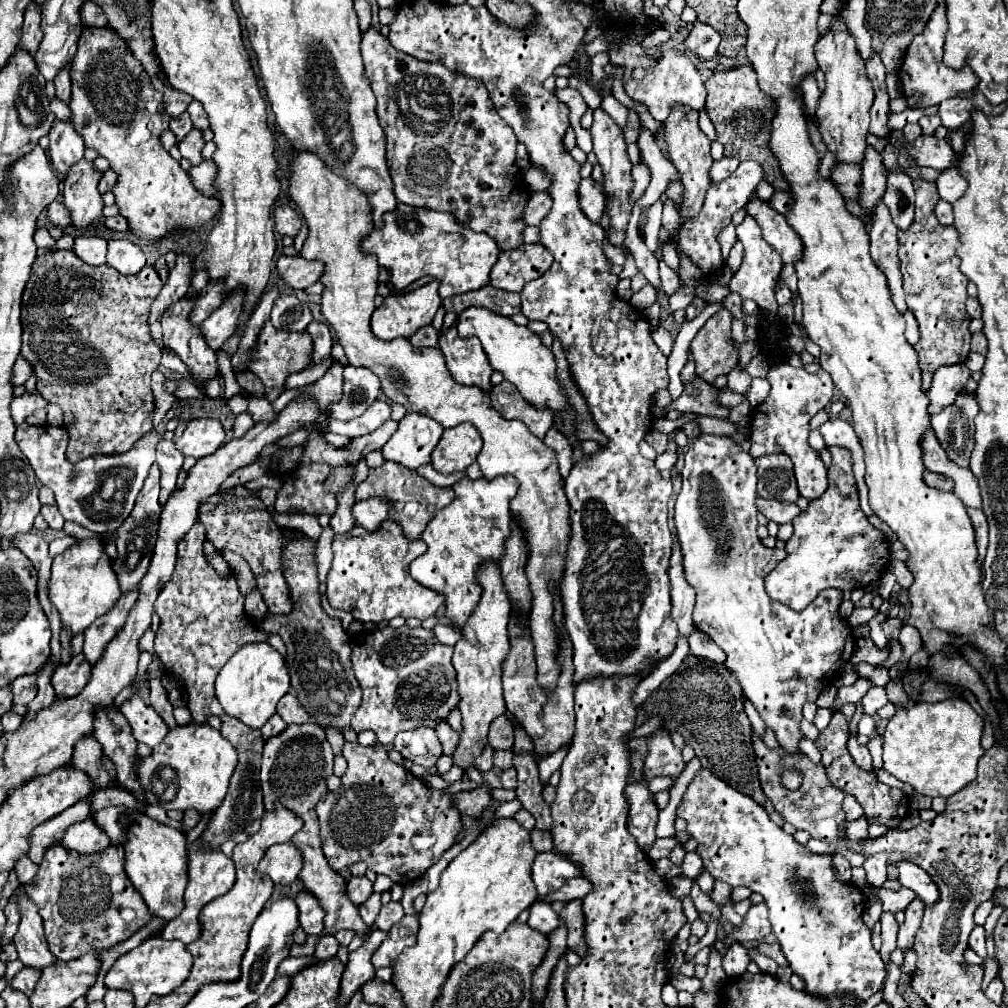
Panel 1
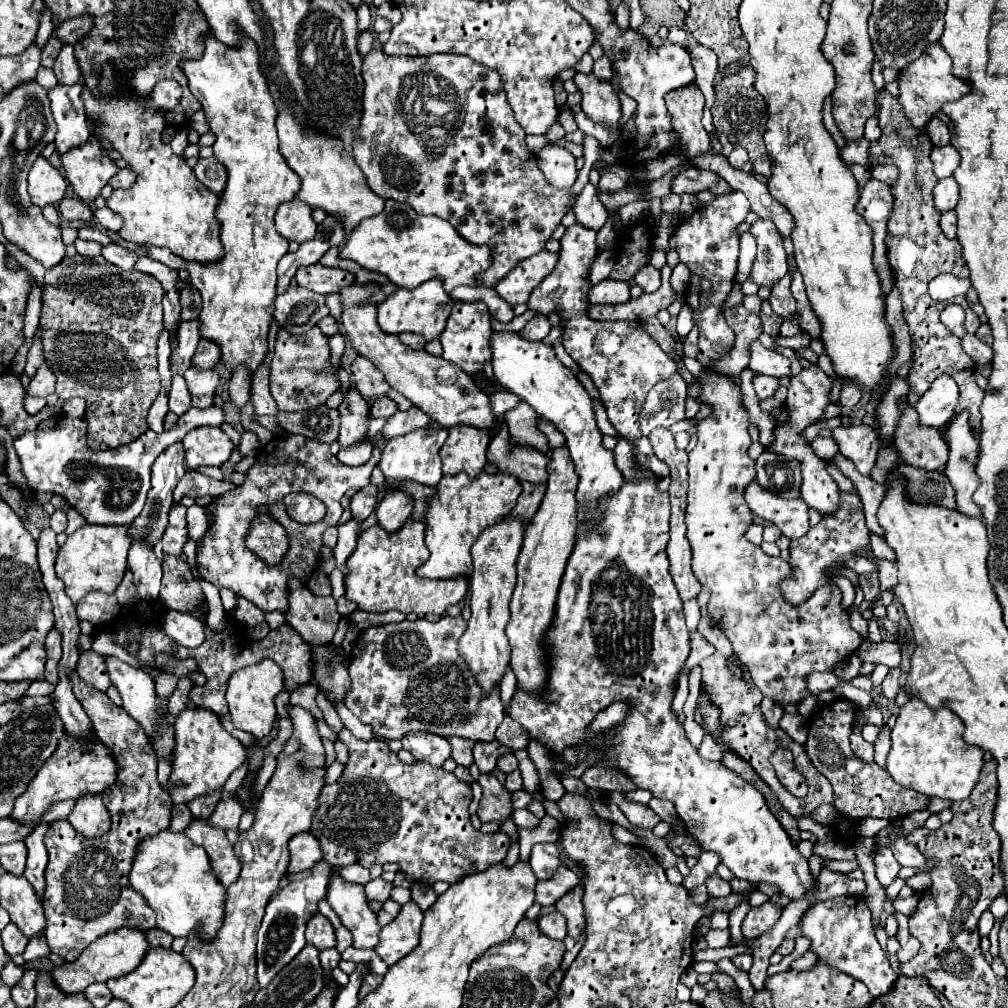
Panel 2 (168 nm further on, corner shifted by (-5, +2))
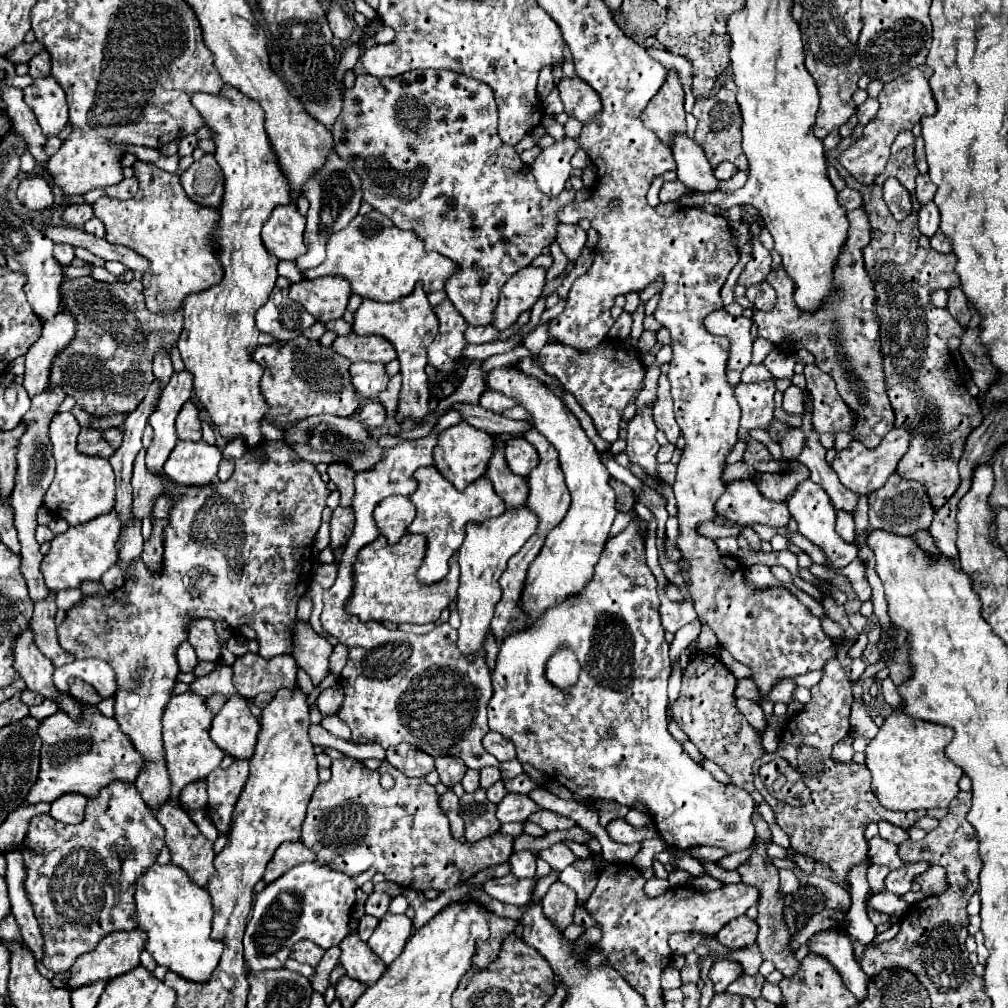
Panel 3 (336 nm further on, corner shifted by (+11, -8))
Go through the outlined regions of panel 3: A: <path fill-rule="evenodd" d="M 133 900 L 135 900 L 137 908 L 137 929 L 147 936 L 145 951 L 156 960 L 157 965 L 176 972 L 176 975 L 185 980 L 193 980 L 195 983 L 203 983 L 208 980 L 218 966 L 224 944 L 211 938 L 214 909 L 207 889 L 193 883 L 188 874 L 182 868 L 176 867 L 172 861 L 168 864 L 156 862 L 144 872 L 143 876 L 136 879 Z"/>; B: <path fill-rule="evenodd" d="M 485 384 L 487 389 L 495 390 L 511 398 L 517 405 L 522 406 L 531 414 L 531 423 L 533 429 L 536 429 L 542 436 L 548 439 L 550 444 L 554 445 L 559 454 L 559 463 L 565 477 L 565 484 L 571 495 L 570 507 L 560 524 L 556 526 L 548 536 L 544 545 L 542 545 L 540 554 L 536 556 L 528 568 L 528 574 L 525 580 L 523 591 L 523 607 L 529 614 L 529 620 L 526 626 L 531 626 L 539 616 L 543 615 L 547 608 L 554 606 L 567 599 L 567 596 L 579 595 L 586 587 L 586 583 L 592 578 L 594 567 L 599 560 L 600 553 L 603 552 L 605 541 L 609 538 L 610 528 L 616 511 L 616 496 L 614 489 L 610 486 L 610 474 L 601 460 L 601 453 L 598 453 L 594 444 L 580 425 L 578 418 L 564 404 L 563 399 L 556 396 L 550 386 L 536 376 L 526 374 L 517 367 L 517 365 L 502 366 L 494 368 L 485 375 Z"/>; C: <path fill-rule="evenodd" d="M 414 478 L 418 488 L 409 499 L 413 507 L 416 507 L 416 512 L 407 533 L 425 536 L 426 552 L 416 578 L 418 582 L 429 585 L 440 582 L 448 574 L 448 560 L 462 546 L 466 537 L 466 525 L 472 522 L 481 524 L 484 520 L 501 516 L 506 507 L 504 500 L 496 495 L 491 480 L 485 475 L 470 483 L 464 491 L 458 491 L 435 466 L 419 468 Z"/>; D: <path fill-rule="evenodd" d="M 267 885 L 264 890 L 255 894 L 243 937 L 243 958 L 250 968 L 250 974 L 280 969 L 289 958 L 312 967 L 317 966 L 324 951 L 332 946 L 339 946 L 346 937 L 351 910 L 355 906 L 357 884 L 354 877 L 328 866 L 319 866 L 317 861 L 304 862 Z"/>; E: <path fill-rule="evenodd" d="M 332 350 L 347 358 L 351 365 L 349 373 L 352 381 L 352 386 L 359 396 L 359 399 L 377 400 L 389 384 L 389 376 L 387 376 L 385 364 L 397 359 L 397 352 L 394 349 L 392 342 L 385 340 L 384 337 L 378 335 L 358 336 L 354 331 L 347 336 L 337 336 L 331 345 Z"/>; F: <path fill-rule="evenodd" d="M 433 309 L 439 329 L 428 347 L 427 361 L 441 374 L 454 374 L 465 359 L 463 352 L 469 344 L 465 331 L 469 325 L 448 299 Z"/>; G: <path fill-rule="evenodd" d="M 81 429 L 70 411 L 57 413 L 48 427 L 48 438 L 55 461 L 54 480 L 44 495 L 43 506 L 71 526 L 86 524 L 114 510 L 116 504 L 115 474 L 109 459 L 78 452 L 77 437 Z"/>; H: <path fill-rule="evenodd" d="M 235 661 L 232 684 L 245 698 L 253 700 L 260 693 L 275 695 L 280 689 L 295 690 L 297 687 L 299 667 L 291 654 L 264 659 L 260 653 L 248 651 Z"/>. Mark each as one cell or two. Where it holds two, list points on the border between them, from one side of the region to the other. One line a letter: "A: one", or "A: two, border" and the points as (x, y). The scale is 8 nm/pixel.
A: one
B: one
C: one
D: two, border (324, 950), (317, 943), (302, 938), (290, 949), (289, 957)
E: two, border (351, 363), (357, 361), (379, 361), (384, 364)
F: one
G: one
H: one

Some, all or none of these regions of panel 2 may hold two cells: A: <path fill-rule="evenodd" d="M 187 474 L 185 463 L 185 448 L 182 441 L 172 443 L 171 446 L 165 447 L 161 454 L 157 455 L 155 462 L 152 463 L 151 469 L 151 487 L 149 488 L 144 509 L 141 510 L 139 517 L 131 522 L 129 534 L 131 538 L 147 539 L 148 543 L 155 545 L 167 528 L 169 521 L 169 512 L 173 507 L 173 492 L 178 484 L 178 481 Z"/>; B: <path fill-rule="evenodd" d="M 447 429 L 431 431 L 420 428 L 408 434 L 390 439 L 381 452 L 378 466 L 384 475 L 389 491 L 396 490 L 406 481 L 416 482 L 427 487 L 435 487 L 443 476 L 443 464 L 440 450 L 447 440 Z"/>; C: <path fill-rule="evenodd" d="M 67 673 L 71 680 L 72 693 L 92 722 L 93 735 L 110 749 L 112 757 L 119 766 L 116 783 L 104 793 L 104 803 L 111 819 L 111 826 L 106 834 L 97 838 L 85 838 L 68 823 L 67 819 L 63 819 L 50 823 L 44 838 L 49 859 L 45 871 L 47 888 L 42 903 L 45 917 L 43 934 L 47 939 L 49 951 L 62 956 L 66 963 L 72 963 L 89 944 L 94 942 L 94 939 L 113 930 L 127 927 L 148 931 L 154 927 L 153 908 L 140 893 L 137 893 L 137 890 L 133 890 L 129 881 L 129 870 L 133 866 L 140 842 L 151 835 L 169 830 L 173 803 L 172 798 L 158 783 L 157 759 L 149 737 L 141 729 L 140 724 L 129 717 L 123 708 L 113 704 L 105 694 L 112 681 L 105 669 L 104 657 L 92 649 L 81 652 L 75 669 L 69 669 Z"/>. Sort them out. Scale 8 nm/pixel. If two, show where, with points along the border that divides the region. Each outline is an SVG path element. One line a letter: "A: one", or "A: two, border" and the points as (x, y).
A: one
B: one
C: two, border (75, 668), (82, 680), (104, 693)

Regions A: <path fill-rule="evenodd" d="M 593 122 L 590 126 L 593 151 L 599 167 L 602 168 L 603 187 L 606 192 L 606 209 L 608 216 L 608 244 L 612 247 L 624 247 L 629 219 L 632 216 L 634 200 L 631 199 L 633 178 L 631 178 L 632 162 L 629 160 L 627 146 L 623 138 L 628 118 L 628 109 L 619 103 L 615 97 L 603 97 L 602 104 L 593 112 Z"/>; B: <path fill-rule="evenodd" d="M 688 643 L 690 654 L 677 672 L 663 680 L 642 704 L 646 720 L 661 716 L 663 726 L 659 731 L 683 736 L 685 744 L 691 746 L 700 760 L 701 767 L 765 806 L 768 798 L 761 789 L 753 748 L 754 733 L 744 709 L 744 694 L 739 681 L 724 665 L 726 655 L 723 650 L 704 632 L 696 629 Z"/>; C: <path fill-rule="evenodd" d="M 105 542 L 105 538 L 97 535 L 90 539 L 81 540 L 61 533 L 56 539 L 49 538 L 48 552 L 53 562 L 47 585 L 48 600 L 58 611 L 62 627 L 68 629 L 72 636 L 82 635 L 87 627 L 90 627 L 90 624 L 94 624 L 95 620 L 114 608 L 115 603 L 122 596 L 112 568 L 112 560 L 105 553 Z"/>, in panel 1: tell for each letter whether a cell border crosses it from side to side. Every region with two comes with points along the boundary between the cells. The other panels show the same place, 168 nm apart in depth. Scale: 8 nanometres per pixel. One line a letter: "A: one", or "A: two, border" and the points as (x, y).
A: two, border (599, 107), (611, 118), (622, 129)
B: two, border (690, 653), (707, 658), (723, 663)
C: two, border (79, 541), (67, 547), (52, 559)

